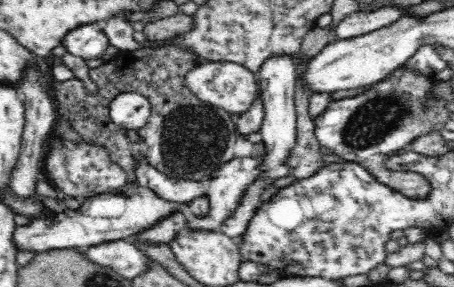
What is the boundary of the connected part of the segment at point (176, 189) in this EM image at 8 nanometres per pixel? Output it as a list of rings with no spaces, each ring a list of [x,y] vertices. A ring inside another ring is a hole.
[[[146,161],[140,164],[136,175],[138,186],[147,187],[167,203],[188,205],[200,199],[208,199],[208,190],[201,182],[197,180],[177,181],[171,176],[161,174]]]

